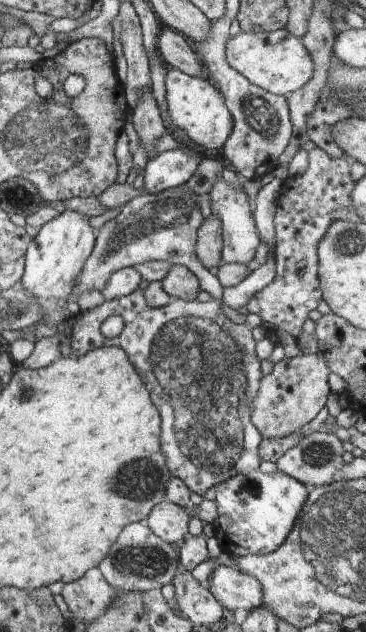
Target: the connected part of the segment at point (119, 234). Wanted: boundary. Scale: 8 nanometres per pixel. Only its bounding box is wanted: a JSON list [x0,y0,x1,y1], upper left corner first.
[71,184,226,302]

